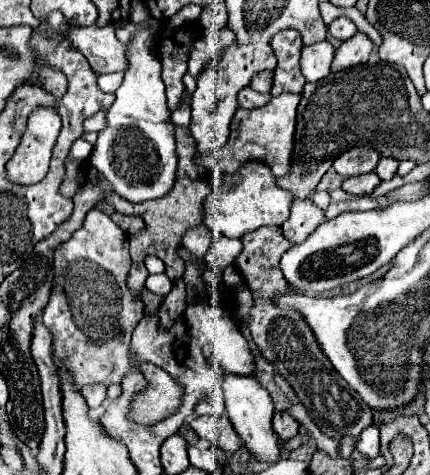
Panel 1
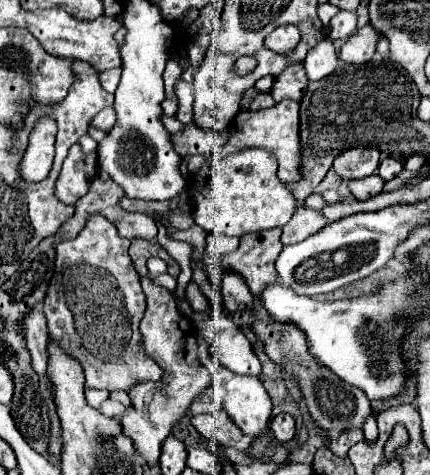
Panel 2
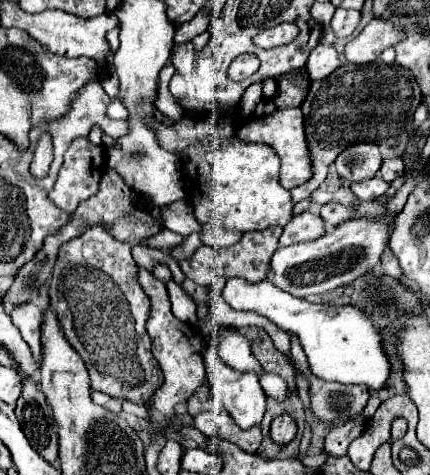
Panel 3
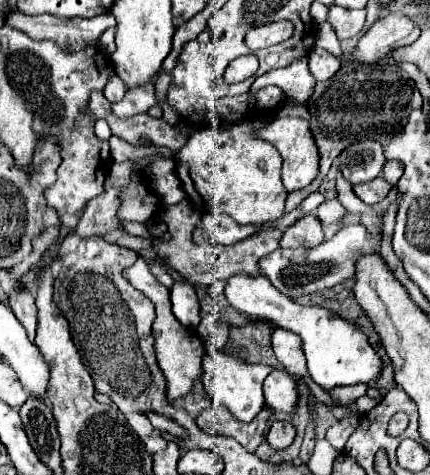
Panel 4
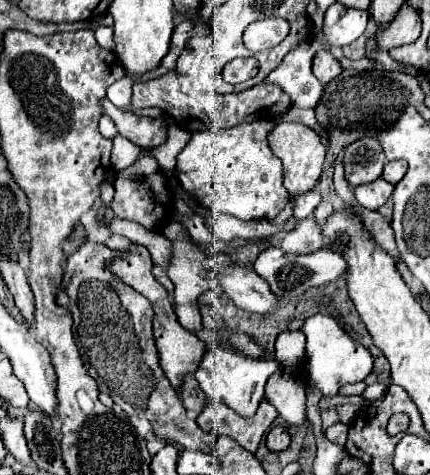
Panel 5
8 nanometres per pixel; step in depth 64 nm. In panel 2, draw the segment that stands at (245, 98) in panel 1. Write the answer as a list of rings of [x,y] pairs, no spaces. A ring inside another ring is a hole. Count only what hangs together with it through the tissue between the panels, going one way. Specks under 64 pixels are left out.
[[[260,92],[256,98],[254,98],[254,102],[250,104],[250,110],[252,112],[256,112],[256,110],[264,110],[264,108],[272,108],[276,102],[272,100],[272,96],[270,94],[264,94],[264,92]]]

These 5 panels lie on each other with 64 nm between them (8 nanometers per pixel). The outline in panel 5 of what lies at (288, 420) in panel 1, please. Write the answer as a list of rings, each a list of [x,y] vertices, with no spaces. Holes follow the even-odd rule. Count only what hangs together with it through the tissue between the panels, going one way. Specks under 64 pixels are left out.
[[[274,426],[266,436],[266,448],[270,452],[282,452],[288,448],[288,444],[290,444],[290,436],[284,426]]]

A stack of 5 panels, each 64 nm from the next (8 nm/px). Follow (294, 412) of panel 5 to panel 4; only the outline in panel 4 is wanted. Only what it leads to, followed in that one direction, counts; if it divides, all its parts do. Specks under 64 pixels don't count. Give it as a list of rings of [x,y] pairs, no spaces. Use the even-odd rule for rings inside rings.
[[[274,370],[264,380],[264,396],[270,408],[282,410],[286,414],[294,414],[298,398],[300,398],[296,380],[284,370]]]

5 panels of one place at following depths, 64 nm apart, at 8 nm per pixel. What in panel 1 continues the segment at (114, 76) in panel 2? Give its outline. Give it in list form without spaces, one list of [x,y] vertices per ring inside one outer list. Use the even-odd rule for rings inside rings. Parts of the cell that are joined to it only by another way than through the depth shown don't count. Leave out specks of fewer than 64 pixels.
[[[122,72],[104,74],[104,76],[98,76],[98,86],[100,86],[100,90],[104,90],[104,92],[116,92],[116,88],[122,84],[122,78],[124,78]]]

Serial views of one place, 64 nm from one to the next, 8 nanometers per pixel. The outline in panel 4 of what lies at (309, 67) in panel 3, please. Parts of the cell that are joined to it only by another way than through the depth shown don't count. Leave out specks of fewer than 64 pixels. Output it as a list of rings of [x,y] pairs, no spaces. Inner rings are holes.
[[[312,48],[310,50],[310,72],[318,82],[332,78],[338,70],[340,70],[340,60],[338,58],[334,58],[332,54],[328,54],[322,48]]]

